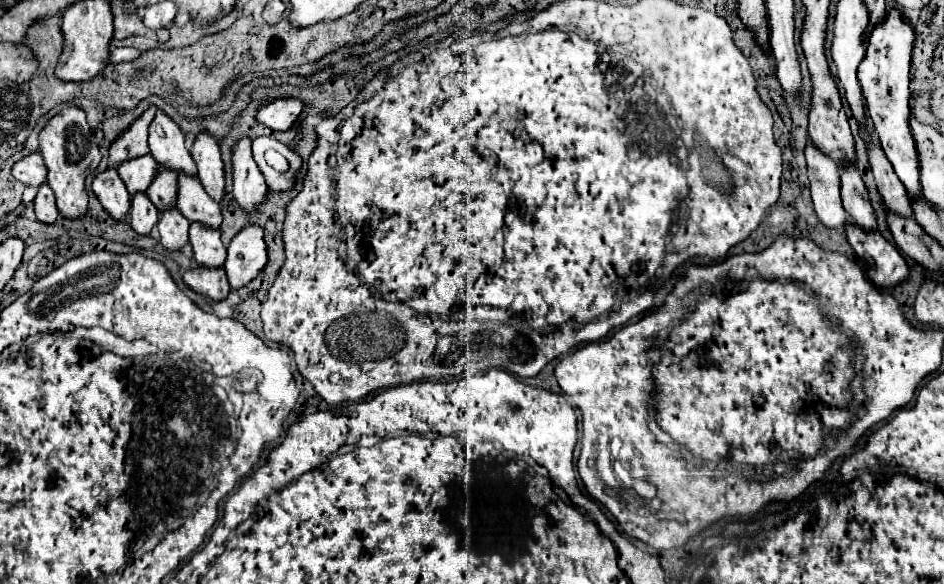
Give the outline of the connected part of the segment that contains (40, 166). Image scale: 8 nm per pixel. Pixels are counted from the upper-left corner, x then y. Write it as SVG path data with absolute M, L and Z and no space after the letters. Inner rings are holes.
M29 153L27 157L13 163L11 175L23 185L39 187L45 183L45 163L39 153Z

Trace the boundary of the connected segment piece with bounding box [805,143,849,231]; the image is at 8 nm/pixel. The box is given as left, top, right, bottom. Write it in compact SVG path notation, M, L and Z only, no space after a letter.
M811 143L805 149L805 157L809 169L811 197L819 221L829 229L843 231L849 219L841 203L841 169L837 169L837 165L829 161L829 157L817 153Z

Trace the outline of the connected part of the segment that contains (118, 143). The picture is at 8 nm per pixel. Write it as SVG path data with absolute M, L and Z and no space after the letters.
M149 105L145 113L141 113L109 147L109 167L115 167L121 161L127 161L131 157L141 157L149 153L149 141L147 141L147 127L151 119L155 117L155 107Z

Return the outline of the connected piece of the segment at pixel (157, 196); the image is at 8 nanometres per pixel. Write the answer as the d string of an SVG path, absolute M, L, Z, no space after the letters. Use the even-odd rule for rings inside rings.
M157 163L157 173L155 173L155 177L153 177L153 181L145 193L159 211L167 209L169 205L175 205L177 173L173 169Z

